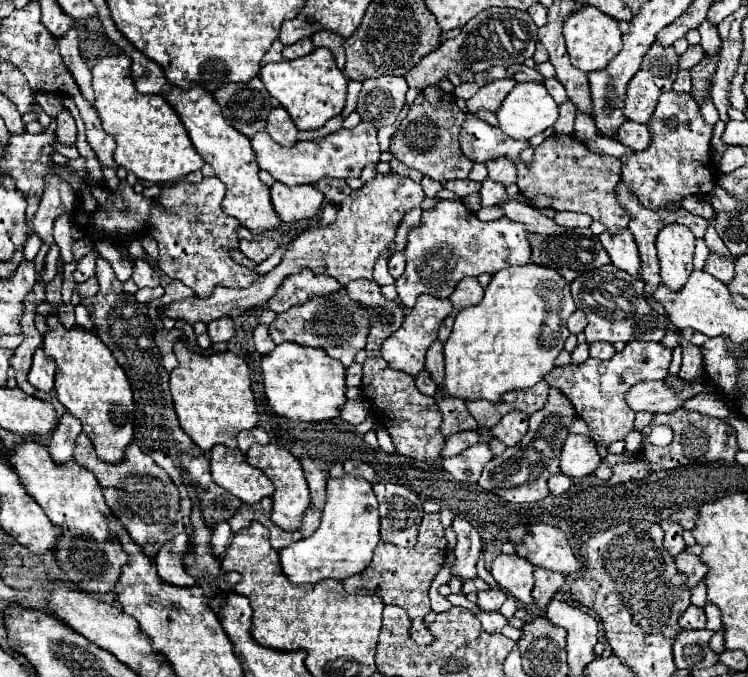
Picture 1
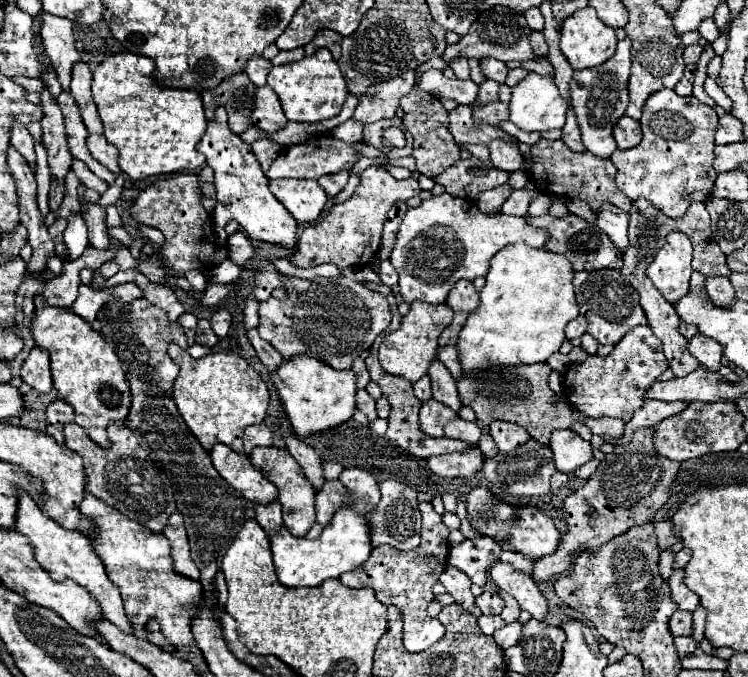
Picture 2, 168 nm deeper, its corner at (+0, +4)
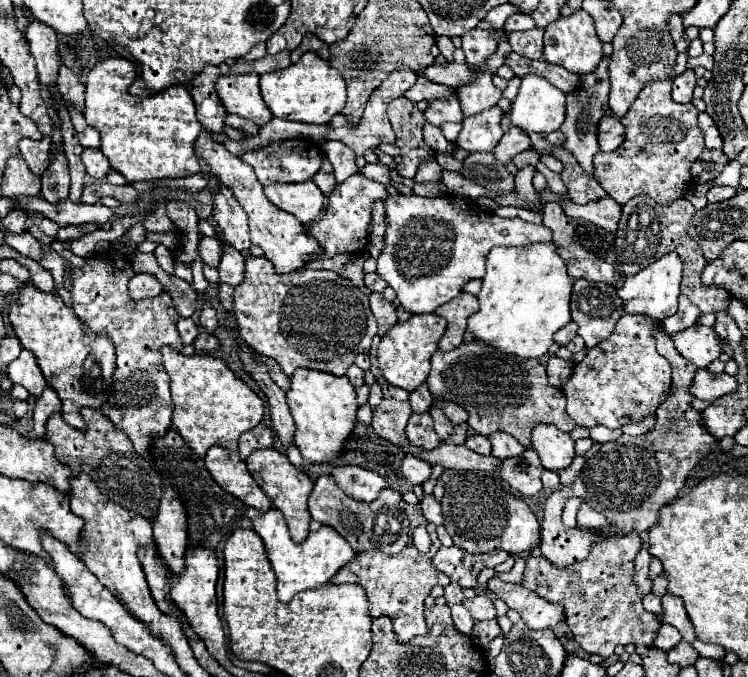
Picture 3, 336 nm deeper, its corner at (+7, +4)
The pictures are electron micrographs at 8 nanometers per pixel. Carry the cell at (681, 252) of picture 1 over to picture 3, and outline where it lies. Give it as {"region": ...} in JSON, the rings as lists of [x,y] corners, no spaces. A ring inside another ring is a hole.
{"region":[[[671,251],[669,255],[663,255],[661,259],[657,259],[655,263],[651,263],[645,269],[641,269],[639,273],[625,277],[623,287],[617,289],[617,295],[623,299],[625,313],[643,313],[643,315],[649,315],[659,321],[673,315],[678,310],[681,275],[683,275],[683,261],[675,251]]]}

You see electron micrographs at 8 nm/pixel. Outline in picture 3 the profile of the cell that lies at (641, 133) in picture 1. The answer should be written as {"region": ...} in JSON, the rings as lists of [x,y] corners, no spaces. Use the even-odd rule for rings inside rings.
{"region":[[[605,115],[599,123],[599,145],[601,151],[615,151],[625,139],[625,129],[621,127],[621,121],[613,115]]]}

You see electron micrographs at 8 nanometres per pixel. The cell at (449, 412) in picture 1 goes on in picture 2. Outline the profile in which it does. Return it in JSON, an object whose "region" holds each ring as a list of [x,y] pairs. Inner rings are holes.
{"region":[[[430,399],[422,403],[420,409],[420,429],[428,435],[428,437],[444,437],[444,423],[452,421],[456,417],[454,411],[450,411],[450,407],[444,407],[440,401]]]}

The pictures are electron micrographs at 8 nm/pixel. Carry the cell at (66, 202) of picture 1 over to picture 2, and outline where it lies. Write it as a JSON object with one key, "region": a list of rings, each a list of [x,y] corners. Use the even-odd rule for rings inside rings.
{"region":[[[48,87],[42,89],[40,93],[40,103],[44,109],[44,117],[42,117],[42,131],[44,131],[44,145],[48,151],[48,165],[50,165],[50,173],[54,179],[62,181],[64,175],[70,171],[72,165],[72,155],[68,151],[68,143],[66,143],[66,129],[64,129],[64,117],[62,111],[54,99],[54,95],[48,91]]]}

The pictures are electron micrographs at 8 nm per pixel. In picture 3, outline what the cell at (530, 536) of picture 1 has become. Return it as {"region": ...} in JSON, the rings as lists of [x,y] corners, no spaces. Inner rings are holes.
{"region":[[[461,471],[453,475],[445,485],[441,507],[447,533],[457,547],[469,553],[503,549],[511,555],[519,555],[541,545],[541,525],[529,505],[523,499],[509,495],[493,477],[487,477],[481,471]]]}

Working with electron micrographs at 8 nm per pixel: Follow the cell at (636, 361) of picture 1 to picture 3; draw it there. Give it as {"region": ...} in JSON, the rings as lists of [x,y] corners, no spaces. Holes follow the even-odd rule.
{"region":[[[623,315],[609,339],[589,349],[587,357],[575,365],[573,375],[563,385],[567,413],[577,425],[605,425],[619,429],[625,423],[635,423],[657,409],[671,387],[671,365],[655,351],[651,335],[651,319],[645,315]]]}

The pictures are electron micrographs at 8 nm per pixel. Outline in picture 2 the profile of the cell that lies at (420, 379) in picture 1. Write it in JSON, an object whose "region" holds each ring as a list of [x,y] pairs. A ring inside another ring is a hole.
{"region":[[[424,375],[420,381],[414,383],[414,395],[420,399],[420,401],[428,401],[432,397],[432,389],[430,389],[430,377]]]}

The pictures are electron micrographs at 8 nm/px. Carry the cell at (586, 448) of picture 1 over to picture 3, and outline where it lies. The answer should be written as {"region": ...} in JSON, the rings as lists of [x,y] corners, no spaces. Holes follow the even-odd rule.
{"region":[[[537,425],[533,429],[533,449],[537,451],[543,467],[551,471],[569,467],[575,459],[575,441],[569,433],[563,433],[553,425]]]}

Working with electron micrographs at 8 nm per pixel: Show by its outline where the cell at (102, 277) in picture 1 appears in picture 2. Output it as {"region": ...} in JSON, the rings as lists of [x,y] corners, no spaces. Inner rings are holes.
{"region":[[[81,183],[78,188],[80,211],[82,211],[82,217],[86,219],[92,247],[96,247],[96,249],[108,249],[110,237],[108,237],[108,227],[106,227],[106,211],[97,203],[86,202],[84,200],[85,190],[86,186]]]}

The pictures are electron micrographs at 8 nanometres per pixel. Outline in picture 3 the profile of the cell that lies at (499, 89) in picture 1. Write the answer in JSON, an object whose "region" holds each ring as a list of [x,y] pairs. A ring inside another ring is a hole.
{"region":[[[497,105],[477,115],[465,117],[463,129],[457,137],[457,147],[465,151],[481,151],[481,153],[493,151],[493,147],[503,135],[501,119],[503,119],[503,109]]]}

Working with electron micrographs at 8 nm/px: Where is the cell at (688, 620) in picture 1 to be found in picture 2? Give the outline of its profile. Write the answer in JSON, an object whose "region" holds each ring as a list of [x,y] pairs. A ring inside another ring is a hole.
{"region":[[[676,611],[668,621],[670,633],[674,637],[678,635],[692,635],[692,617],[686,611]]]}

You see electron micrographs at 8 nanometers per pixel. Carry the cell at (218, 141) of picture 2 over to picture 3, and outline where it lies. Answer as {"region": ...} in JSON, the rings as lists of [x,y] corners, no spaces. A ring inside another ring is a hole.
{"region":[[[201,131],[193,149],[201,159],[205,159],[211,175],[217,179],[217,185],[225,185],[233,191],[235,199],[239,201],[239,205],[245,209],[245,213],[249,217],[251,243],[263,247],[265,257],[275,265],[277,273],[297,271],[305,265],[305,259],[309,259],[309,255],[321,251],[319,243],[313,241],[313,237],[309,237],[307,229],[293,215],[289,215],[287,211],[281,211],[279,207],[273,207],[273,203],[269,203],[269,199],[265,199],[263,185],[253,175],[253,169],[249,169],[249,165],[245,165],[245,161],[241,157],[231,155],[223,143],[217,143],[213,139],[211,131]]]}

